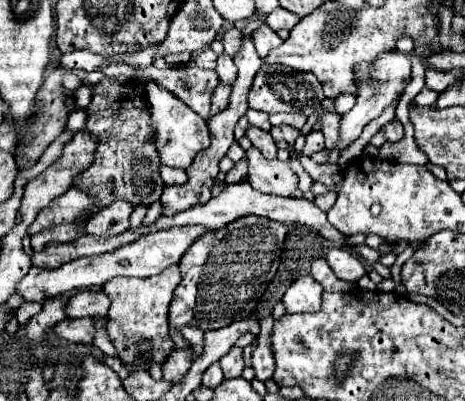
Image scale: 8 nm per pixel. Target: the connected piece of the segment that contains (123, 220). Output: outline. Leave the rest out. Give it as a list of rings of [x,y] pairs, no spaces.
[[[122,201],[108,205],[104,211],[96,213],[86,223],[86,233],[92,235],[92,237],[98,237],[98,239],[122,235],[128,229],[128,217],[130,217],[132,209],[134,207],[130,203],[122,203]]]

